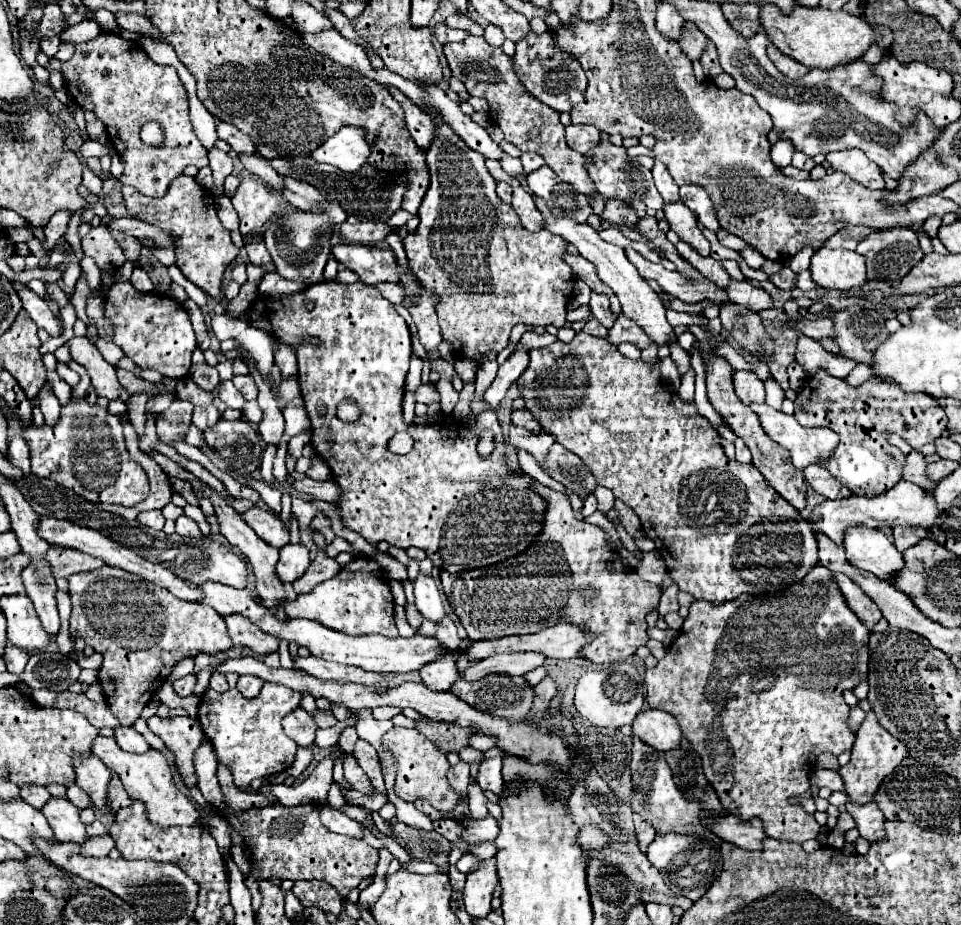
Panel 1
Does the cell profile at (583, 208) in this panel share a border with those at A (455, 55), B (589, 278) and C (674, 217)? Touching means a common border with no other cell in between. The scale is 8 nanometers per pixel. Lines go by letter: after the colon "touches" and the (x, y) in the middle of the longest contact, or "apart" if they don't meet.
A: touches (567, 182)
B: apart
C: apart

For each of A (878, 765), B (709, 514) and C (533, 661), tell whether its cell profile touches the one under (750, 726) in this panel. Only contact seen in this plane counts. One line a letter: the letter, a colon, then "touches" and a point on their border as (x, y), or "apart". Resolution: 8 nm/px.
A: touches (853, 741)
B: touches (755, 594)
C: apart

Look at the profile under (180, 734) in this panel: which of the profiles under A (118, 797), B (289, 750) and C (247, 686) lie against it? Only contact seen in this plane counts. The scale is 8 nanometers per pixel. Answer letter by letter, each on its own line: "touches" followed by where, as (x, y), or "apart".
A: apart
B: touches (200, 727)
C: apart

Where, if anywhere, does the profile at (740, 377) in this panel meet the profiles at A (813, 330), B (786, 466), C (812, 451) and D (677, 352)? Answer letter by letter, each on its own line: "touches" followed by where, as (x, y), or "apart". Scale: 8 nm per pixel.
A: apart
B: touches (737, 394)
C: touches (756, 402)
D: apart

